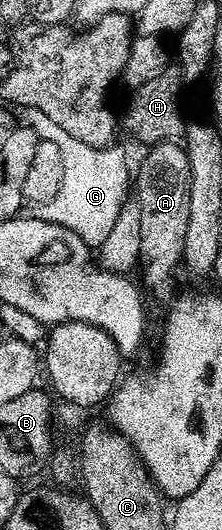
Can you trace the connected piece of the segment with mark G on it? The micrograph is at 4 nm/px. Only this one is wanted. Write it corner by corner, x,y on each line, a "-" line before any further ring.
24,108
21,115
22,123
32,128
40,138
61,146
61,162
65,162
65,178
61,178
61,190
57,190
57,198
53,198
48,204
34,205
34,219
65,226
89,246
103,244
105,238
109,238
109,230
113,230
113,222
117,222
129,196
126,154
119,146
94,148
73,138
73,134
68,134
63,127
57,126
57,122
53,122
53,118
45,114
45,110

